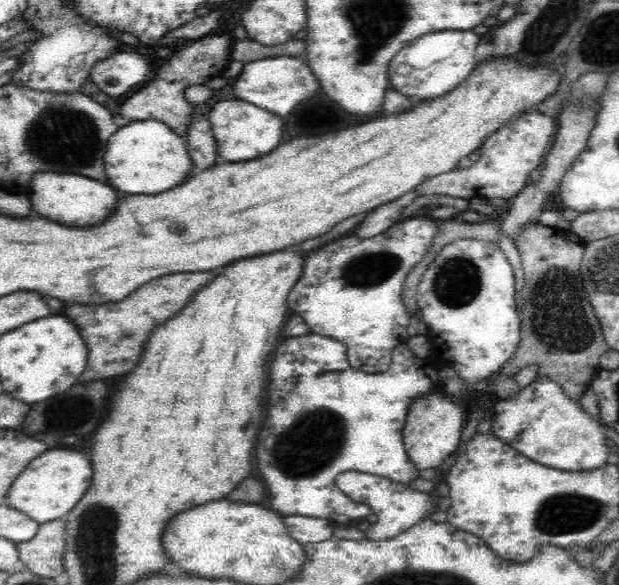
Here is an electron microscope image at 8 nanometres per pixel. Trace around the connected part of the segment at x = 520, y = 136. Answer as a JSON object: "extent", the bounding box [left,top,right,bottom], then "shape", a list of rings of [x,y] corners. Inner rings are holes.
{"extent":[414,112,556,200],"shape":[[[523,112],[503,122],[502,127],[482,142],[479,160],[466,169],[455,168],[425,179],[414,188],[418,196],[451,196],[451,198],[505,198],[511,200],[527,186],[531,170],[540,169],[549,144],[556,133],[555,119],[541,112]]]}

